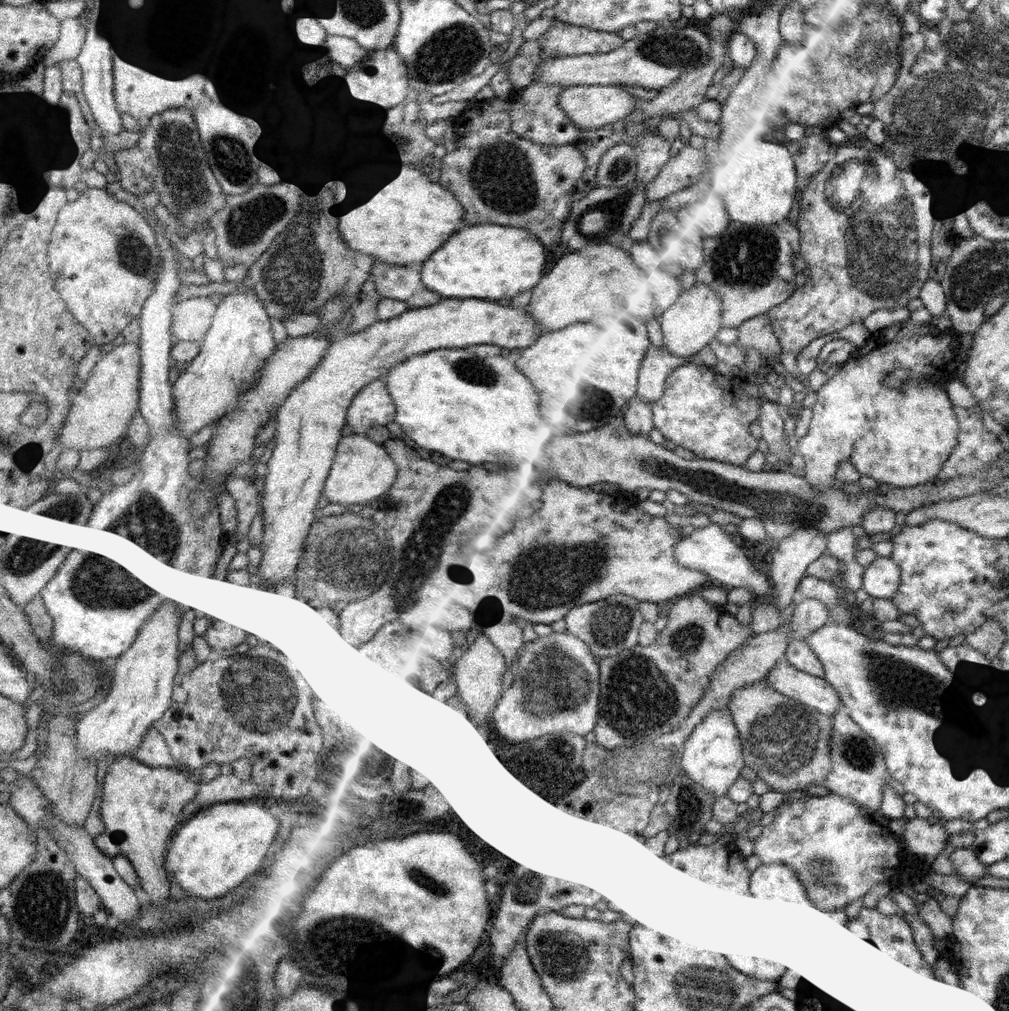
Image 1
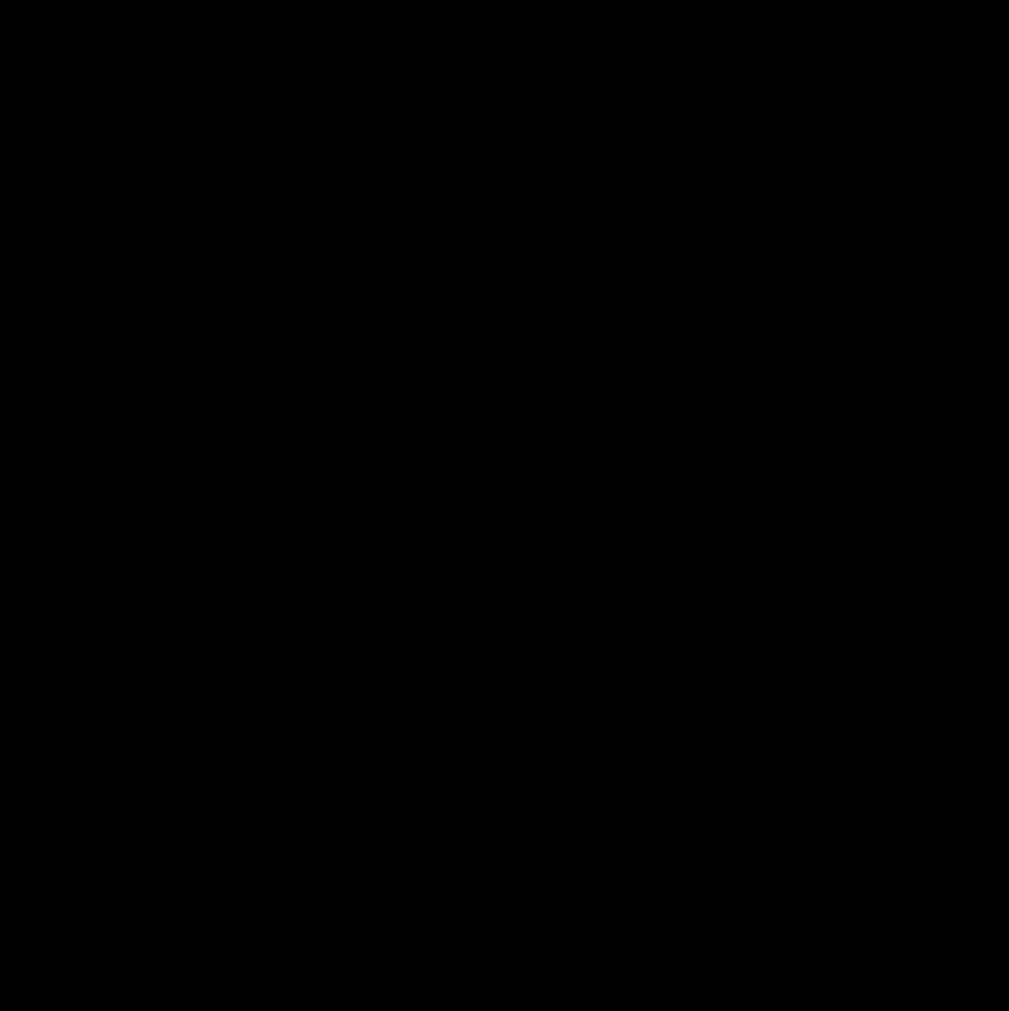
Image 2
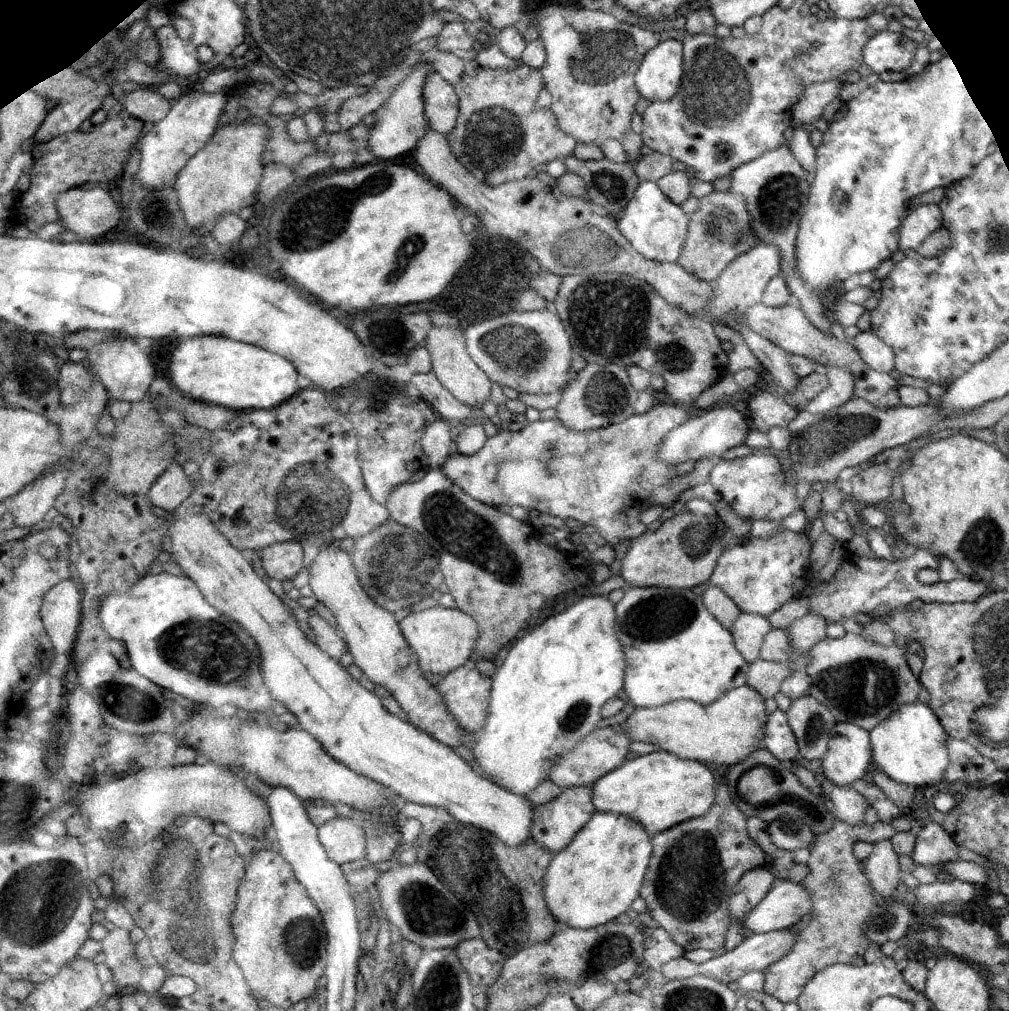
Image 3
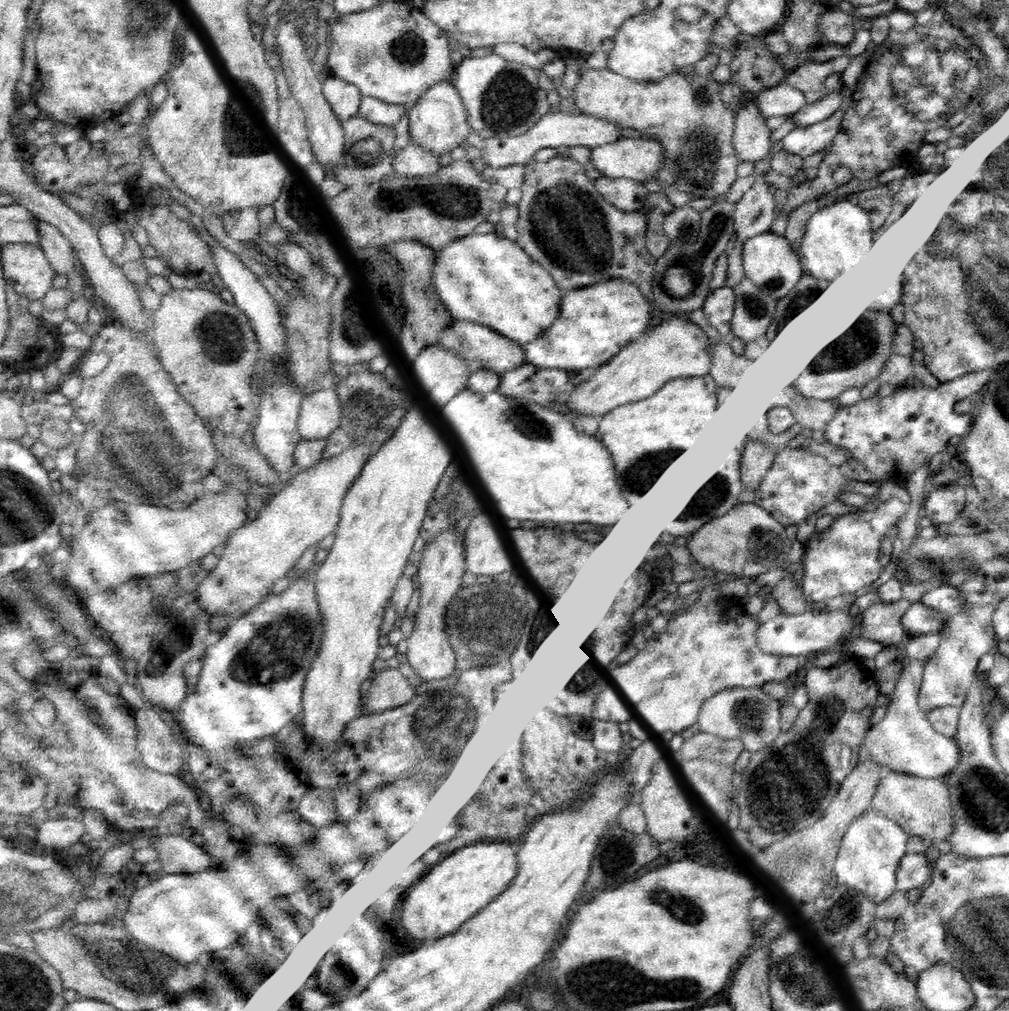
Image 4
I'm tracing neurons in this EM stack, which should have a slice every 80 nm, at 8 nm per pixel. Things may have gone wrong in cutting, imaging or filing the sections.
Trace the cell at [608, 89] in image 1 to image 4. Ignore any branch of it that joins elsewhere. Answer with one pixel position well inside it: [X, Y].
[637, 160]

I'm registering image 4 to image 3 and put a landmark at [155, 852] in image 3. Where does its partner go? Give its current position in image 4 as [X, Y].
[133, 492]

